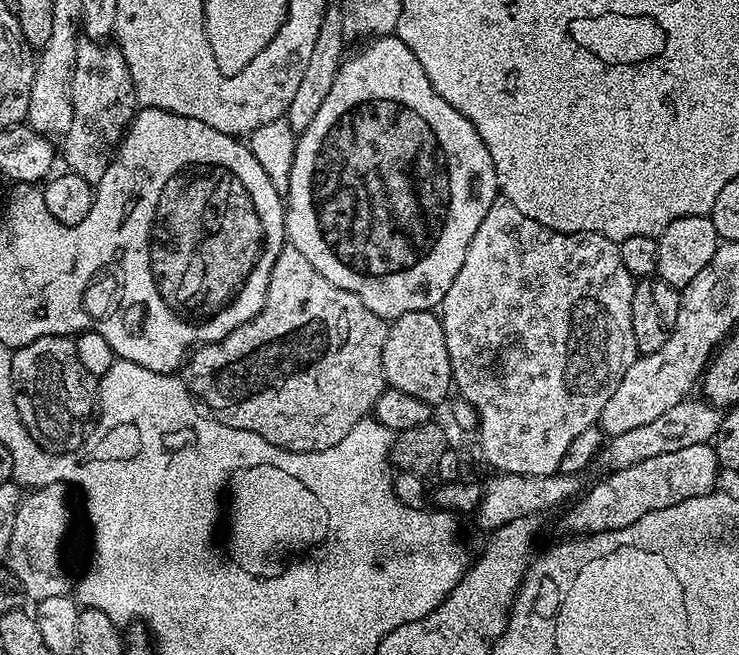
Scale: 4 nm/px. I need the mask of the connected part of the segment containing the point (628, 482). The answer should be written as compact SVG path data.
M712 444L686 446L683 450L673 450L671 454L646 458L646 462L634 462L634 466L617 468L604 474L608 476L602 477L588 493L585 491L575 501L577 504L564 516L564 528L576 538L622 530L638 522L642 514L666 510L666 506L713 491L717 487L716 475L719 472L722 472L722 465Z

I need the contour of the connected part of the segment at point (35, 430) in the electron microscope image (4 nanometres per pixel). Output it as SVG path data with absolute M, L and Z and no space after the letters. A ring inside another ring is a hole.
M47 336L15 349L12 391L20 421L40 448L57 454L79 449L98 404L98 380L78 359L75 339Z

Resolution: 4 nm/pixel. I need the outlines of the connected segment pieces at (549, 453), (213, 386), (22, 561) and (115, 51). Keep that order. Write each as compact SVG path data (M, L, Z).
M497 198L490 206L486 218L482 218L474 238L470 242L470 250L466 250L466 262L462 262L462 270L458 270L458 278L446 290L444 301L438 305L440 324L444 327L446 350L450 354L452 367L452 383L459 399L465 400L476 412L478 433L480 432L480 452L486 463L497 473L509 472L523 476L550 476L560 471L562 454L574 442L575 436L582 430L593 427L602 414L602 406L610 402L610 394L618 390L618 382L622 382L622 374L630 370L637 358L634 342L634 322L632 321L632 303L634 302L634 278L622 266L622 254L617 241L606 238L597 232L559 232L550 230L550 226L542 226L542 222L534 222L534 218L526 218L518 206L509 200Z
M286 246L278 254L278 258L270 270L270 286L266 290L266 302L260 313L250 322L246 322L235 328L230 334L226 334L226 338L213 344L199 345L191 353L186 364L188 391L215 419L220 420L226 426L234 426L238 430L250 430L254 434L266 438L266 442L270 442L274 446L291 452L330 450L330 446L342 442L342 438L346 438L346 434L350 434L350 430L354 430L354 426L358 426L358 422L365 419L375 409L378 398L385 390L382 346L386 346L387 333L388 324L384 317L374 314L374 310L370 310L370 306L366 306L362 302L362 298L358 298L354 294L350 294L350 290L342 290L338 286L334 286L334 282L322 278L322 274L318 274L318 270L314 270L314 266L310 266L310 262L306 262L306 258L302 258L302 254L297 248Z
M51 484L25 491L14 514L6 566L22 582L29 601L67 596L73 591L74 576L64 565L64 535L68 532L68 492L65 485Z
M81 39L76 46L76 59L72 62L72 78L68 81L68 97L72 103L72 121L70 130L62 138L62 160L65 160L67 171L78 174L78 178L86 178L93 186L100 183L102 174L110 166L116 149L120 146L132 117L138 111L136 91L130 78L130 70L126 66L126 58L122 50L112 42Z

